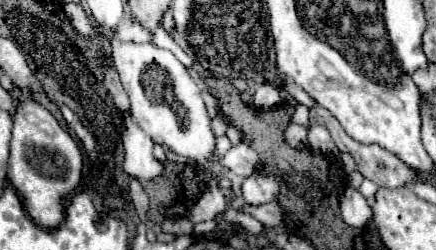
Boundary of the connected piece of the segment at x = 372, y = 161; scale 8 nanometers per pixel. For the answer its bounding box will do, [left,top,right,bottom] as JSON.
[313,103,417,189]

